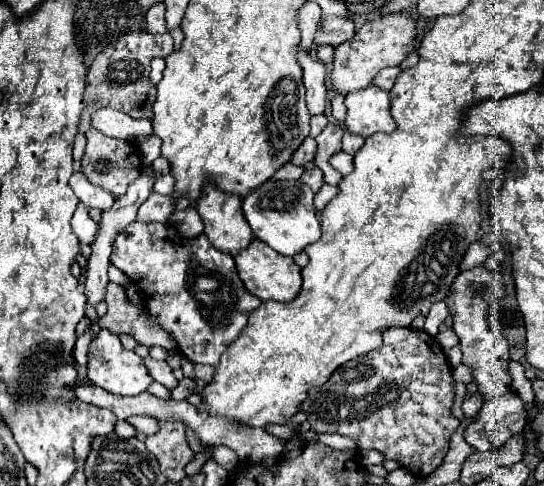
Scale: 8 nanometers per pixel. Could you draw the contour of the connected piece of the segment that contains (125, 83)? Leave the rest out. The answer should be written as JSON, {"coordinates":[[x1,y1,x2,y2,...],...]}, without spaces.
{"coordinates":[[130,32,118,38,118,42,108,44,92,62,86,80,86,108,80,118,80,132,86,134,92,128,92,114,98,108,114,108,132,118,152,120,152,104,156,98,156,86,150,84,150,60,160,56,166,58,174,50,170,34,150,34,150,32]]}

